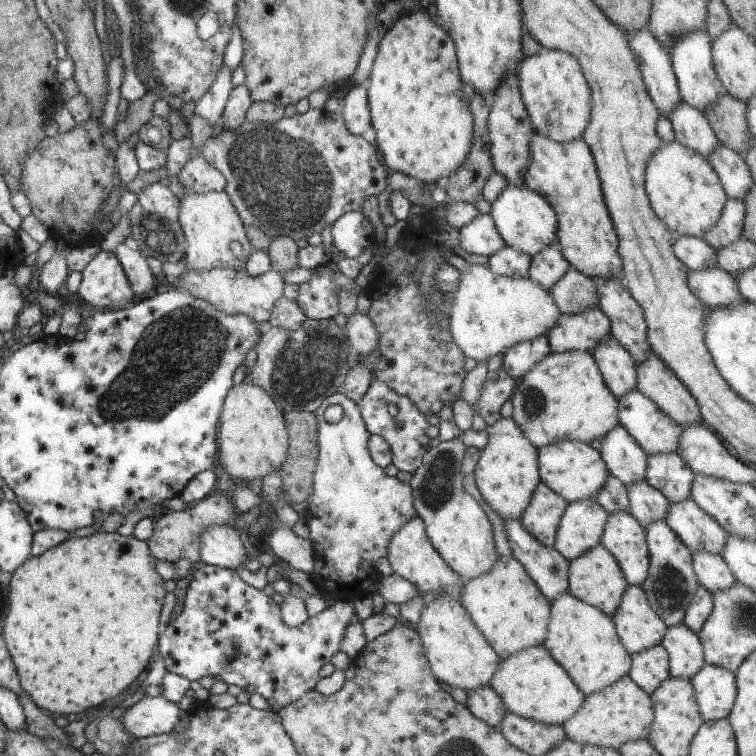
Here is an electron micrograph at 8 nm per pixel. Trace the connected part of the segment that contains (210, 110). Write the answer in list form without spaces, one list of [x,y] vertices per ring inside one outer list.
[[[223,64],[214,78],[214,84],[206,90],[202,100],[195,104],[195,113],[215,128],[222,125],[222,114],[224,114],[229,94],[235,87],[232,84],[232,74],[232,70]]]

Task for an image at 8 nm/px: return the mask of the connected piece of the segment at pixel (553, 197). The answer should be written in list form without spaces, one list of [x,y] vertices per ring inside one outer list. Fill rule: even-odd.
[[[536,132],[532,134],[530,168],[524,174],[524,185],[554,209],[558,220],[557,247],[572,268],[592,278],[622,280],[618,236],[604,202],[594,157],[583,138],[554,142]]]

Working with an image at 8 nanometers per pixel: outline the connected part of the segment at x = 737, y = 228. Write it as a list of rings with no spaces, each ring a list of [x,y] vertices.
[[[728,198],[718,224],[710,232],[706,232],[702,239],[714,248],[715,251],[734,244],[736,240],[744,237],[742,228],[744,228],[745,214],[746,208],[743,201]]]

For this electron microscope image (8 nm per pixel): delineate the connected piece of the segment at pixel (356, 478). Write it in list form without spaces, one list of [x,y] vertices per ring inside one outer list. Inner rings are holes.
[[[341,391],[328,396],[315,410],[318,422],[318,458],[313,476],[313,492],[307,502],[306,521],[308,523],[308,539],[315,552],[314,573],[322,580],[322,586],[328,588],[328,595],[346,601],[371,597],[379,590],[381,574],[374,564],[381,558],[388,558],[388,544],[392,536],[408,524],[417,514],[413,505],[413,492],[408,483],[389,477],[384,469],[374,464],[368,452],[370,433],[362,418],[360,405],[354,404]],[[332,404],[340,404],[343,416],[340,422],[326,422],[324,411]]]

